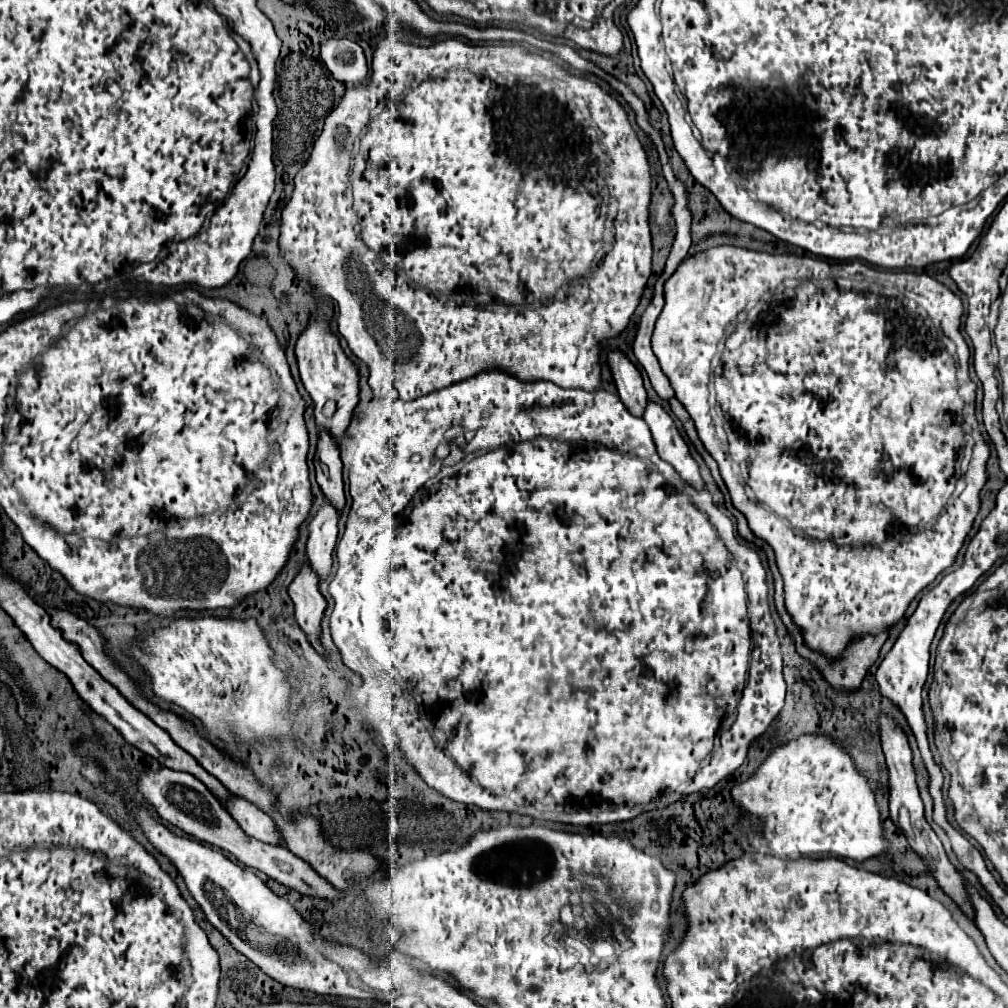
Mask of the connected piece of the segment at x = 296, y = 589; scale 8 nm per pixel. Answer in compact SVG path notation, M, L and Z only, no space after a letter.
M304 563L300 567L300 571L296 573L294 581L288 587L288 595L294 601L296 607L296 621L300 623L300 627L308 633L310 643L324 653L324 649L318 643L318 635L320 635L320 621L326 609L326 599L320 595L318 591L318 575L316 571Z

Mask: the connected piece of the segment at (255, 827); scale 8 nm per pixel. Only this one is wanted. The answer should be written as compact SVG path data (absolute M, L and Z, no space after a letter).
M234 795L230 799L230 803L226 803L224 807L236 819L240 829L244 833L248 833L250 837L256 837L258 841L264 841L264 843L270 843L270 845L278 845L282 841L276 827L274 827L272 817L266 815L264 811L260 811L254 803Z

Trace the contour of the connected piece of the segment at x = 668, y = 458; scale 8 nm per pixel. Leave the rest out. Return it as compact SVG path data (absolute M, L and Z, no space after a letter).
M648 401L646 411L644 411L644 421L648 423L652 431L658 455L666 463L670 463L682 475L682 479L686 479L688 483L694 483L694 487L702 487L704 481L700 479L698 465L690 457L686 441L678 433L672 417L658 403Z

